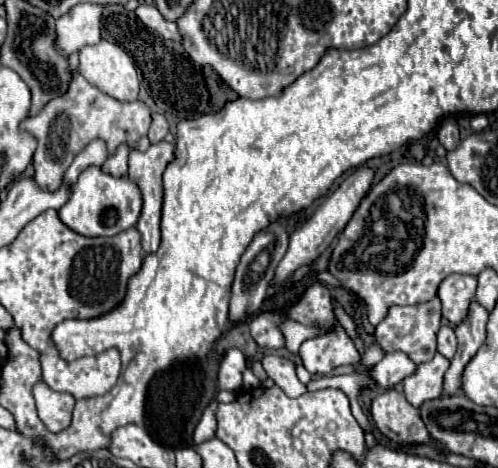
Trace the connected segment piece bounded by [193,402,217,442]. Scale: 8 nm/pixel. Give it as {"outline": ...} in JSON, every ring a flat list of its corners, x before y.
{"outline":[[213,402,203,412,203,416,201,416,201,420,199,420,197,428,195,428,195,434,193,434,195,442,203,442,203,440,209,440,209,438,215,436,215,416,213,416,215,414,215,406,217,406,217,402]]}

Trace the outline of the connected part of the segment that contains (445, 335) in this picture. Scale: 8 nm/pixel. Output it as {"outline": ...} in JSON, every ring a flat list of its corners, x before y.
{"outline":[[441,326,439,328,439,334,437,334,437,352,443,354,445,358,453,358,455,356,455,350,457,350,457,338,455,338,455,332,451,326]]}

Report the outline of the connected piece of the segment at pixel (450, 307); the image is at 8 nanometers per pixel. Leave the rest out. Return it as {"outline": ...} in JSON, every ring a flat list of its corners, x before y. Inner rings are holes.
{"outline":[[451,274,441,282,437,296,443,302,443,318,451,326,457,326,465,318,469,302,475,296,475,288,477,278,471,274]]}

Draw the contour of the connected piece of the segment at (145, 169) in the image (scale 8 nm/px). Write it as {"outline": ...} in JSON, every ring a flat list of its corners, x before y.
{"outline":[[157,142,151,144,149,150,139,152,139,150,131,150,129,154,129,178,141,188,143,192,143,210,141,210,141,218,137,222,137,230,141,232,143,238,143,250,145,252,155,252,161,240,161,232,159,232,159,224,161,224,161,208,163,208,163,170,165,166,173,160,173,144,169,142]]}

